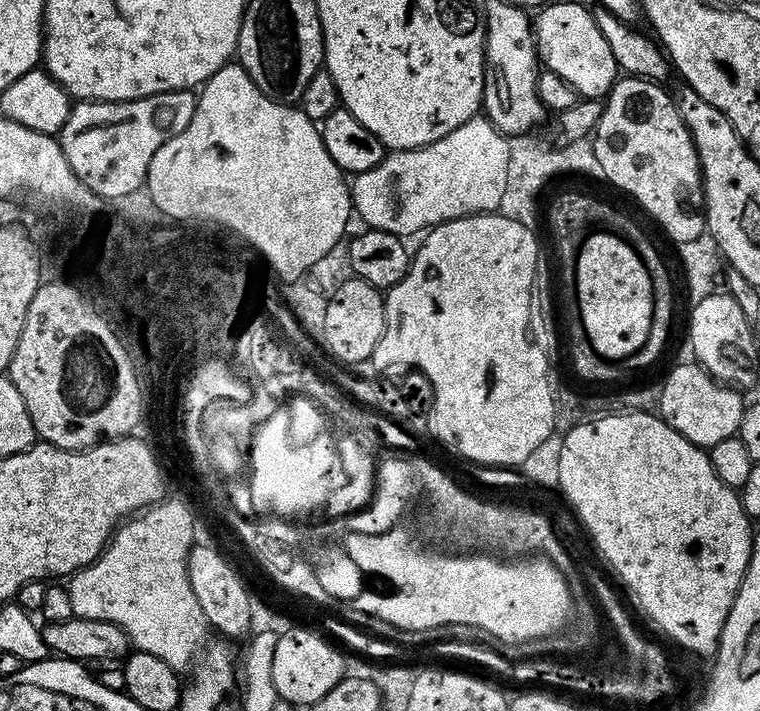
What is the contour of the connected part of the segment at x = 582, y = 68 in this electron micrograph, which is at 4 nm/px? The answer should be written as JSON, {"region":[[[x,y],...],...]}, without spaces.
{"region":[[[548,4],[542,8],[540,17],[535,17],[534,31],[543,67],[574,86],[582,98],[607,97],[618,79],[618,69],[614,53],[606,38],[602,38],[602,30],[598,30],[595,15],[580,4]]]}

